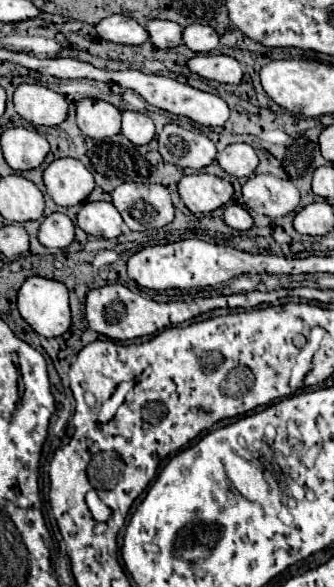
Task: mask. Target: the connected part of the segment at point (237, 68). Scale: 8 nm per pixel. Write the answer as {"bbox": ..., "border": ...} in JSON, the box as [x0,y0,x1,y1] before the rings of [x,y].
{"bbox":[188,55,244,85],"border":[[[198,55],[188,61],[188,69],[200,77],[230,85],[238,85],[244,77],[242,65],[228,55]]]}

